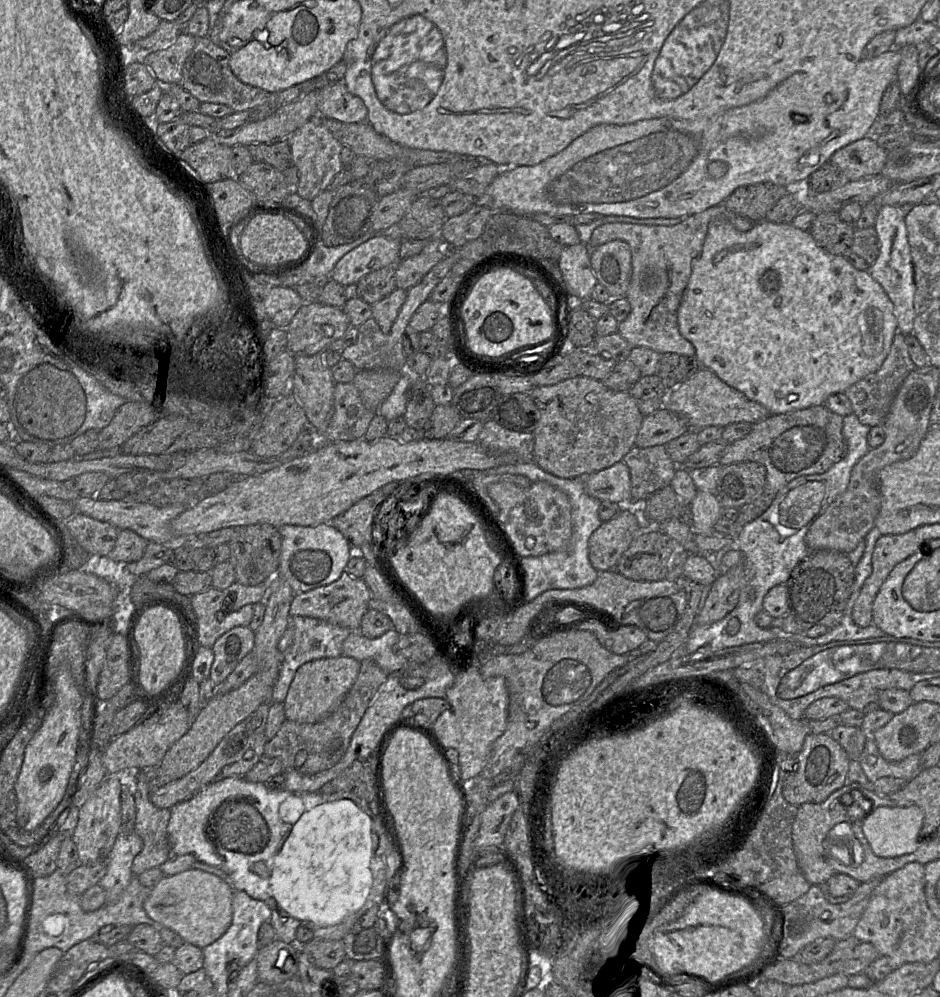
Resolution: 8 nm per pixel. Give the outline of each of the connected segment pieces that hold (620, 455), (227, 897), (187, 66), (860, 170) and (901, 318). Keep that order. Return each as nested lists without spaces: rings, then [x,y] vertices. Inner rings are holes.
[[[576,376],[554,385],[534,387],[529,393],[540,412],[540,420],[533,433],[533,461],[548,473],[567,479],[585,478],[623,461],[636,446],[644,416],[629,392],[615,392],[602,381]]]
[[[189,869],[172,876],[164,876],[146,898],[143,908],[158,926],[176,932],[186,943],[204,949],[218,940],[232,921],[234,889],[218,876]]]
[[[210,37],[196,38],[197,42],[182,67],[180,85],[200,103],[218,103],[230,107],[234,112],[276,103],[276,94],[241,82],[229,67],[229,53]]]
[[[864,137],[837,150],[829,161],[836,165],[849,181],[856,181],[881,175],[886,159],[887,151],[877,144],[875,137]]]
[[[889,205],[879,207],[874,228],[880,241],[880,253],[870,267],[870,275],[881,285],[894,306],[898,332],[904,336],[912,335],[915,318],[914,294],[916,287],[905,216],[902,215],[900,207]]]

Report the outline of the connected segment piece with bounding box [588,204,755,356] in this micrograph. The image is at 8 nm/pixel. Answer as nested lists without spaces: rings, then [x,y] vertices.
[[[724,204],[712,206],[700,213],[685,217],[684,220],[672,226],[640,225],[623,222],[605,223],[598,226],[592,233],[589,248],[595,248],[612,240],[623,240],[628,243],[632,252],[632,277],[626,298],[631,311],[628,317],[618,324],[618,333],[634,348],[646,347],[659,354],[675,353],[684,356],[695,356],[695,347],[685,339],[678,327],[678,309],[684,290],[692,273],[693,262],[701,253],[709,223],[715,218],[724,218],[737,230],[749,231],[755,224],[746,217],[734,214]]]

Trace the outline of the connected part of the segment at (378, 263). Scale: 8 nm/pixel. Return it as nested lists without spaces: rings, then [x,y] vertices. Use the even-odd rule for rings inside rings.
[[[377,234],[346,253],[335,265],[330,279],[347,286],[378,269],[396,266],[401,240],[387,239]]]

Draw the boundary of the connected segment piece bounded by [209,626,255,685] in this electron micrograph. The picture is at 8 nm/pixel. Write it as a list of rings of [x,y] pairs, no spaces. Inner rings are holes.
[[[238,626],[220,636],[212,650],[214,661],[209,678],[218,685],[234,670],[237,664],[254,649],[255,632],[250,627]]]

